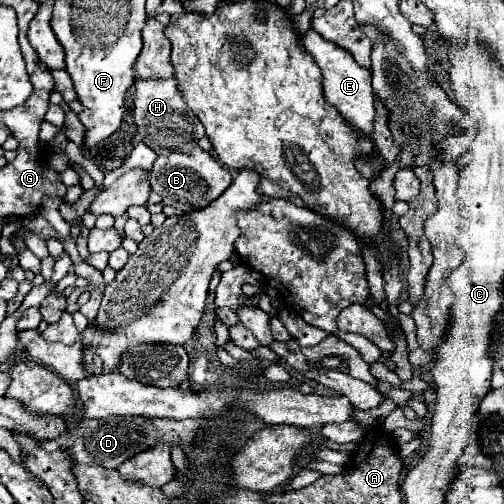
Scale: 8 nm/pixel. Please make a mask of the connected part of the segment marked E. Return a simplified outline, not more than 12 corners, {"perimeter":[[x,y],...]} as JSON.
{"perimeter":[[310,30],[300,38],[324,76],[324,98],[372,140],[370,70]]}

